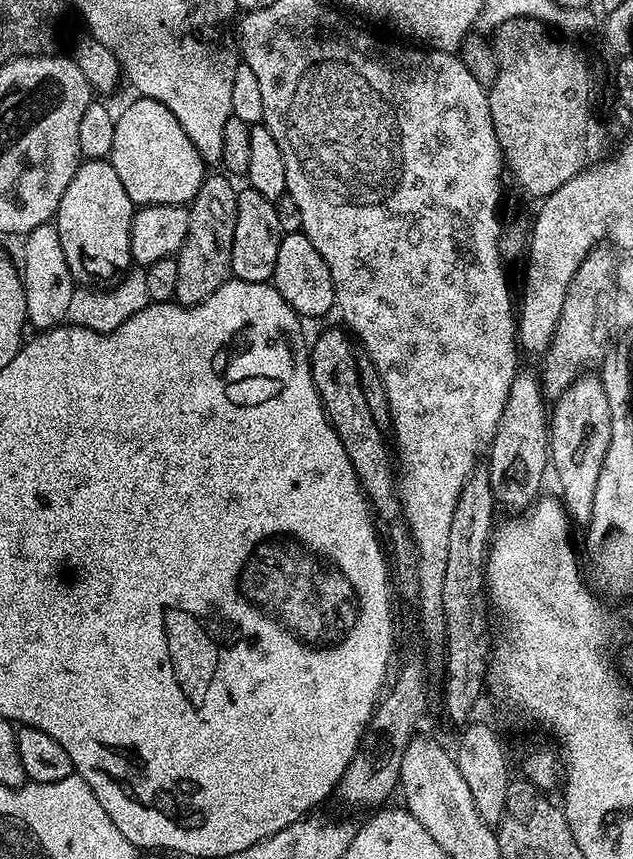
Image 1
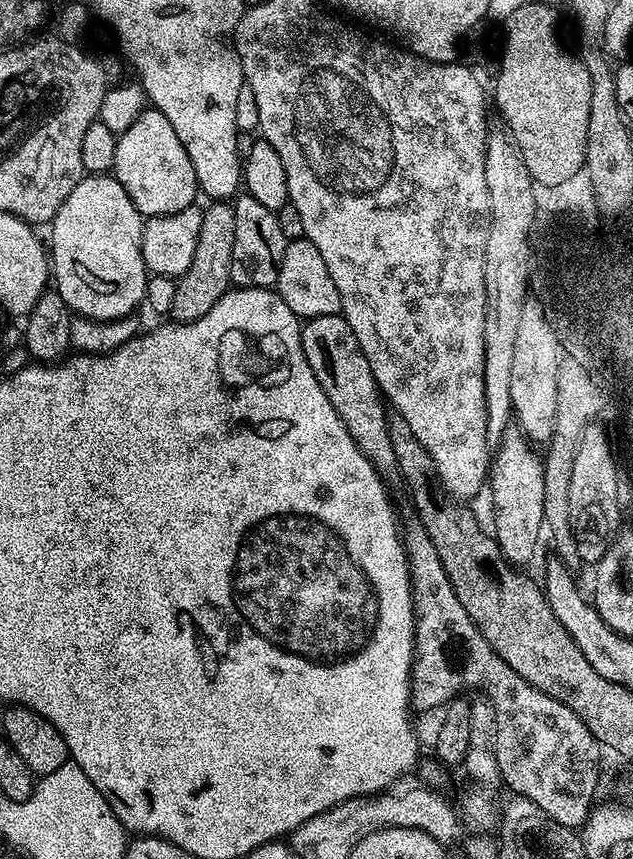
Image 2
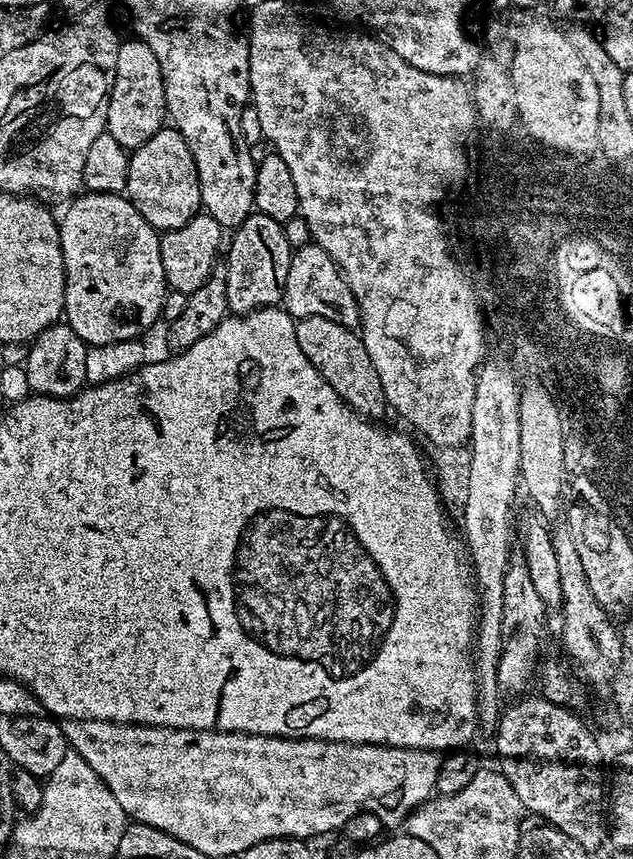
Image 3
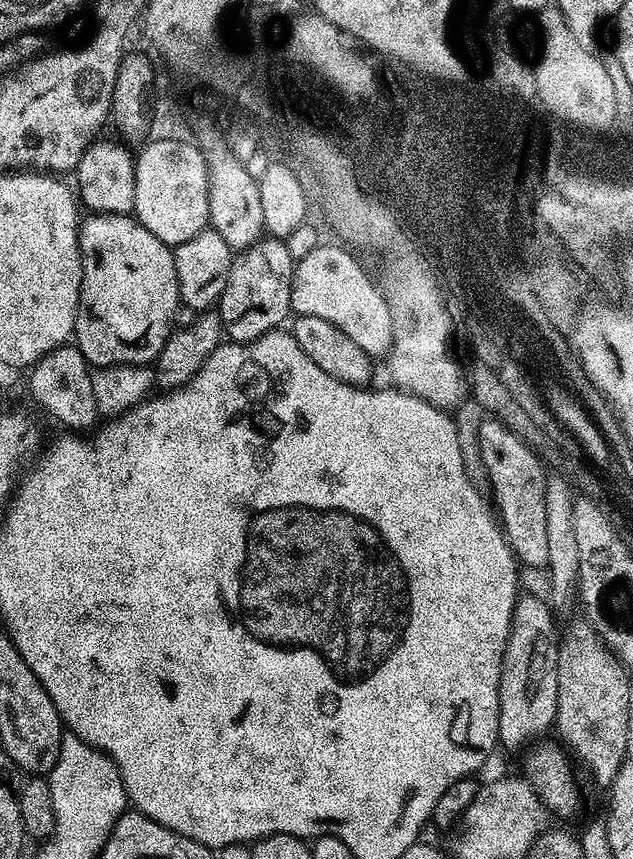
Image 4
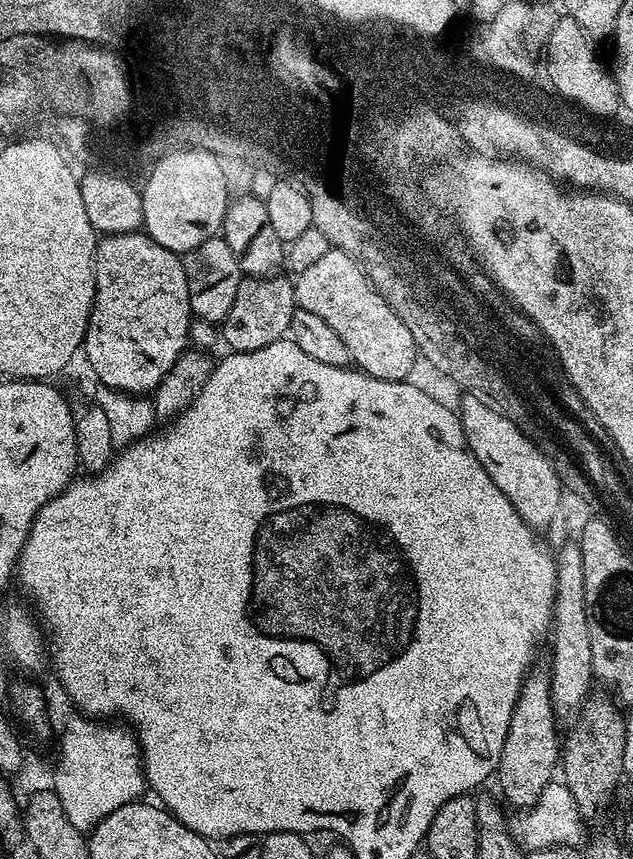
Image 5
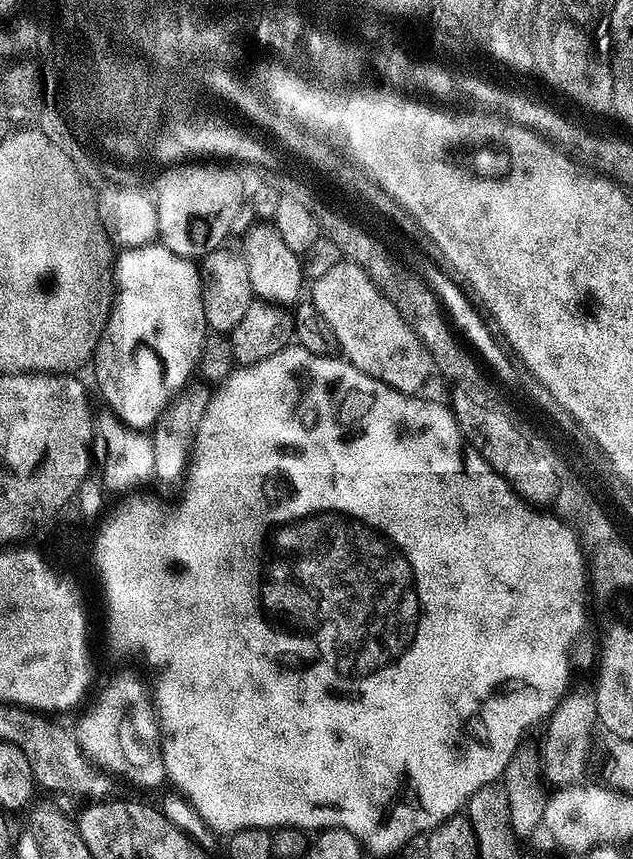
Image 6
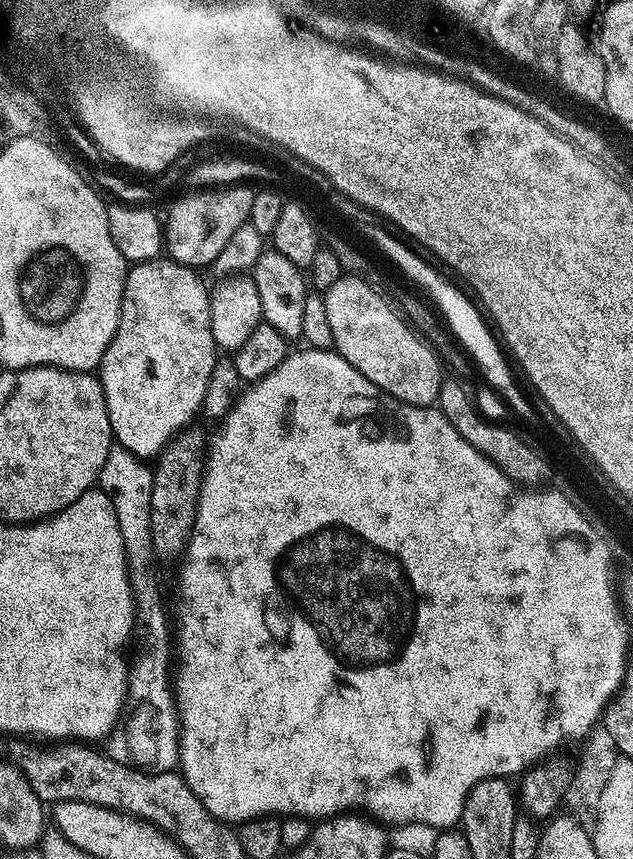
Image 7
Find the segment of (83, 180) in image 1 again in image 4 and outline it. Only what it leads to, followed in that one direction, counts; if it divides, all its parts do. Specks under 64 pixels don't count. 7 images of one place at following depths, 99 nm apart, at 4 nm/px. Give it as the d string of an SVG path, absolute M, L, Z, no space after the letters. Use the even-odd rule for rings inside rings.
M88 214L80 222L80 257L82 258L82 286L80 287L80 305L76 311L76 330L74 333L75 347L80 349L84 359L89 365L99 368L112 368L116 365L151 365L160 356L160 351L169 336L174 331L176 324L176 312L180 309L180 291L178 290L178 278L174 270L173 249L169 245L162 243L146 226L142 226L135 215L125 214Z

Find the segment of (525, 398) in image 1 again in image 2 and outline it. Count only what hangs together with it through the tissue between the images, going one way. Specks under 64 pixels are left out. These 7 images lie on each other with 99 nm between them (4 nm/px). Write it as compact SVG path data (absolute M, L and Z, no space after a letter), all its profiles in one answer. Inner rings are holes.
M509 426L506 431L504 431L504 437L500 440L498 447L495 449L494 459L490 464L490 488L492 484L492 524L496 527L496 529L494 529L496 545L500 548L500 555L513 566L524 566L520 564L528 564L535 558L536 547L540 544L540 532L542 536L542 529L544 528L544 466L541 457L538 454L536 457L535 451L537 452L537 449L533 447L528 437L520 431L519 427Z

